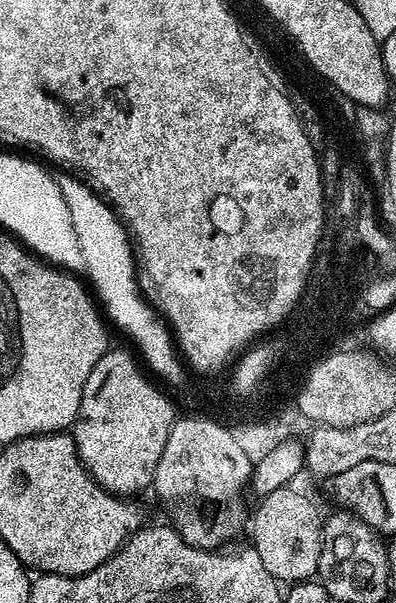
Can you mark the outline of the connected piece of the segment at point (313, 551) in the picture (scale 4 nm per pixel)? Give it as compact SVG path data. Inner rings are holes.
M295 486L273 490L273 494L262 497L258 503L255 513L249 516L249 544L257 550L257 554L261 554L265 570L269 570L269 574L280 582L312 579L318 573L321 562L324 513L319 513L318 506L305 493L298 492Z

